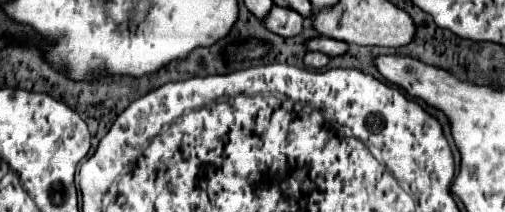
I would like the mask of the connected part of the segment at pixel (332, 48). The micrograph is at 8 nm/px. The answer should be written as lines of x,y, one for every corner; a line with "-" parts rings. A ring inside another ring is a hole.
319,36
319,38
313,38
307,42
307,48
309,50
319,50
327,56
341,56
349,50
349,44
345,42
339,42
339,40
333,40
333,38
325,38
325,36

